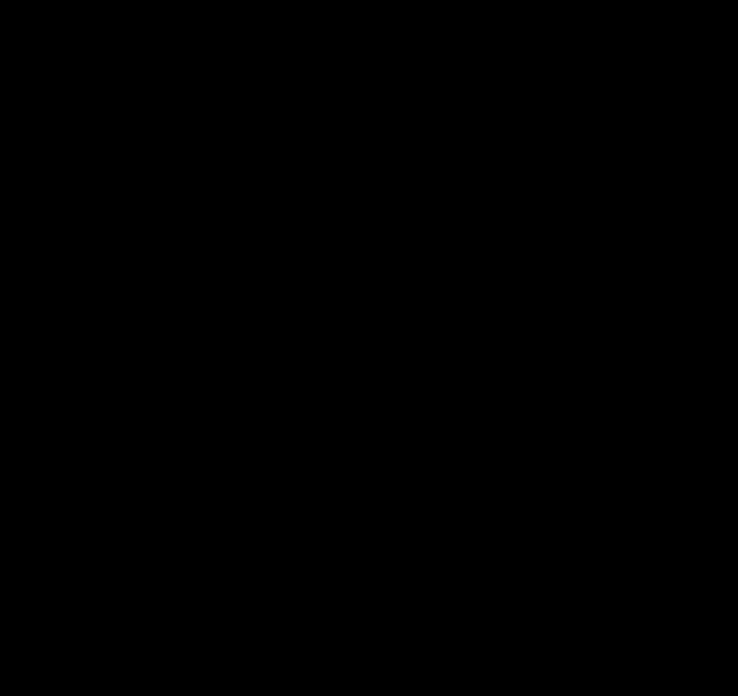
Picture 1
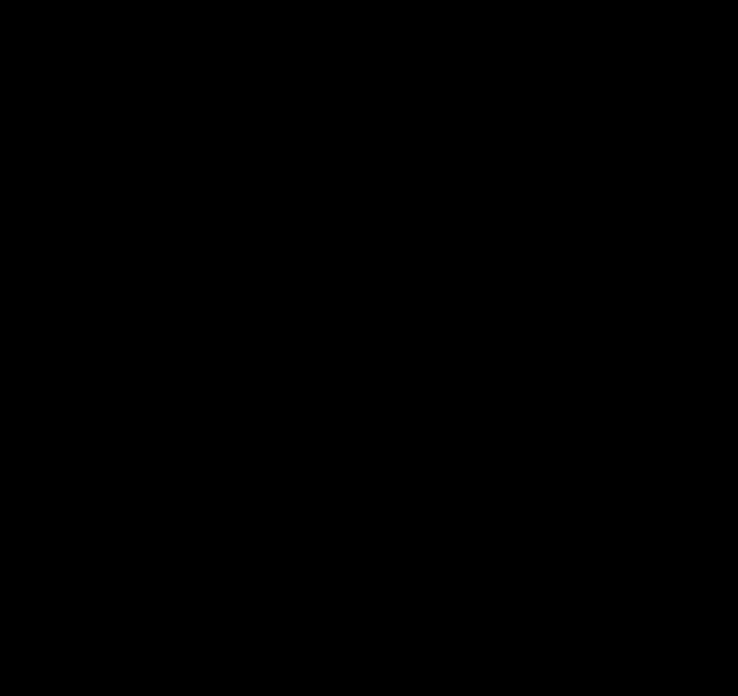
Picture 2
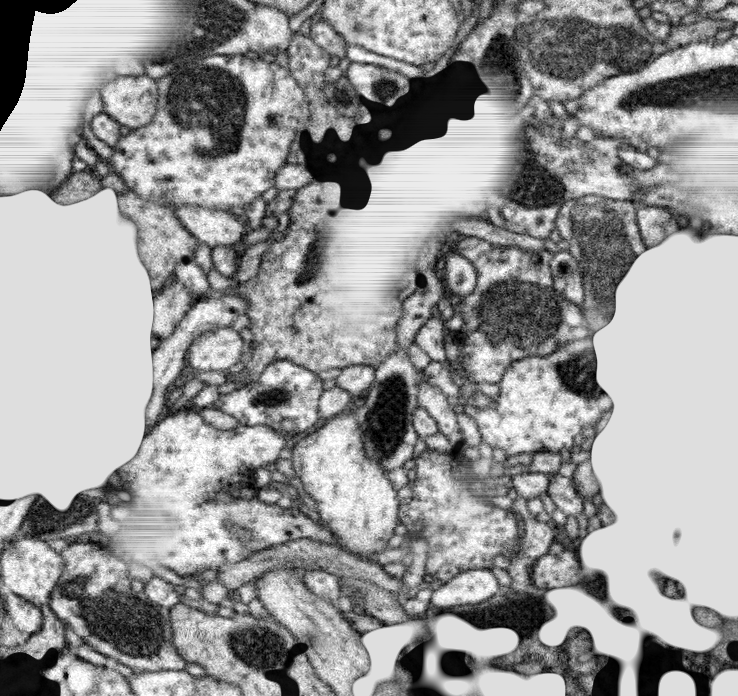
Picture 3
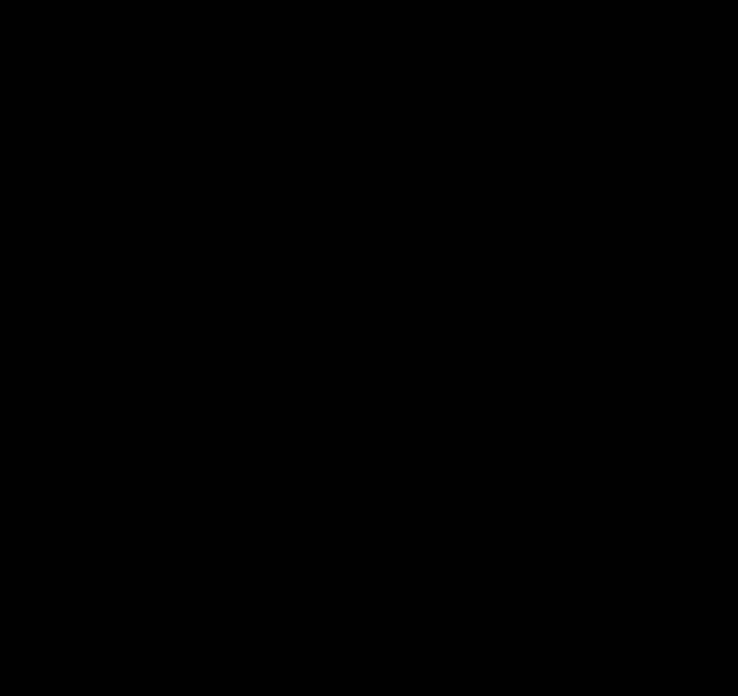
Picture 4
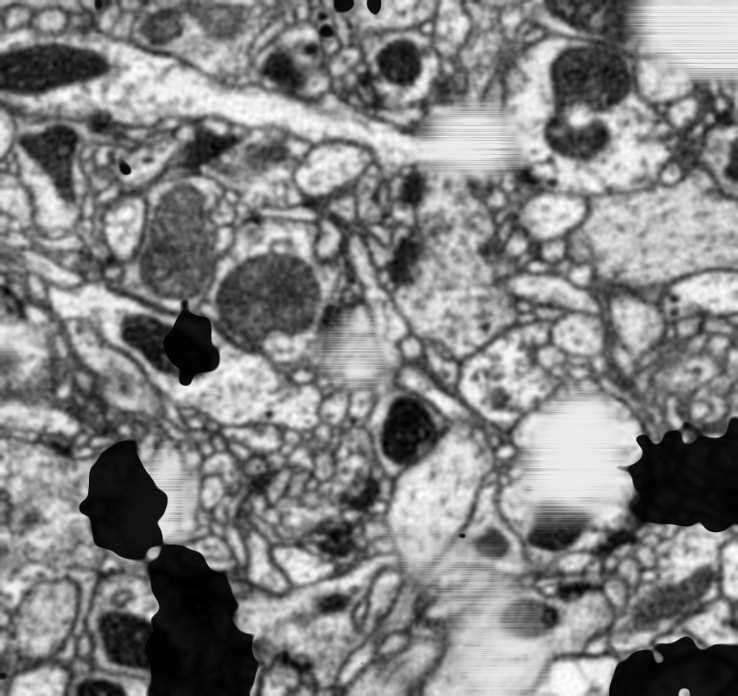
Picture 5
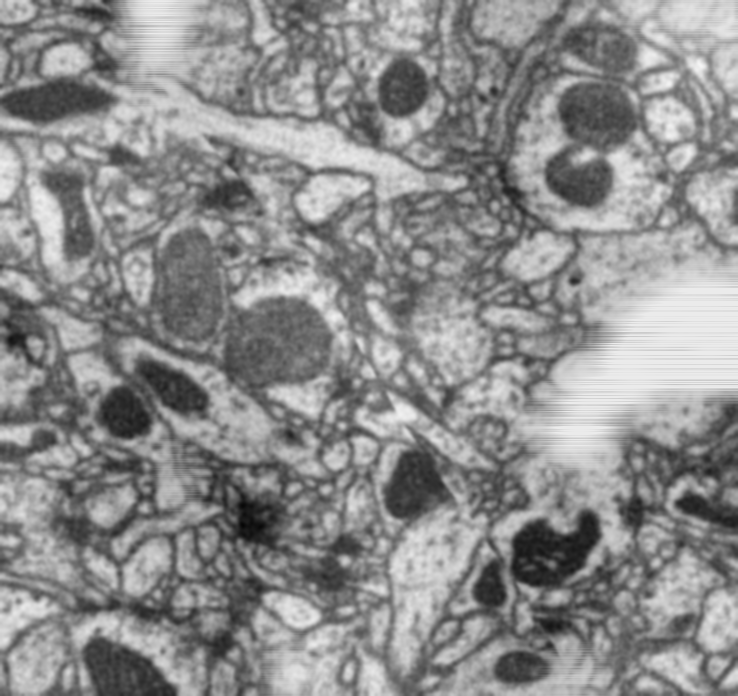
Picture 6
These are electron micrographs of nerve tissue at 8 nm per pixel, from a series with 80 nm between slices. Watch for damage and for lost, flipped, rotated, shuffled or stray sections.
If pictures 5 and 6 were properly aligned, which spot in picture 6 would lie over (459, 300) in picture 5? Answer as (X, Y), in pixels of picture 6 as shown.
(452, 331)

